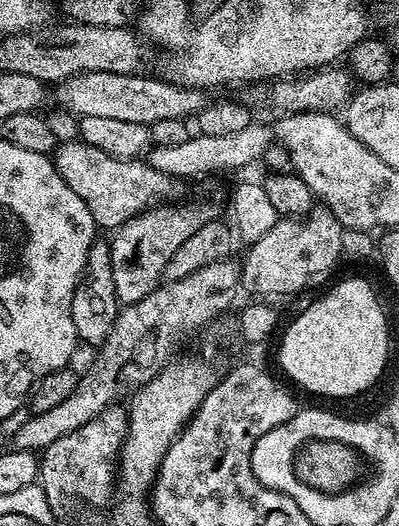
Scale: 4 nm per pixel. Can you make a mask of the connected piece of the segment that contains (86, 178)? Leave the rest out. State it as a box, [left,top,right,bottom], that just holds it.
[53,139,176,231]

